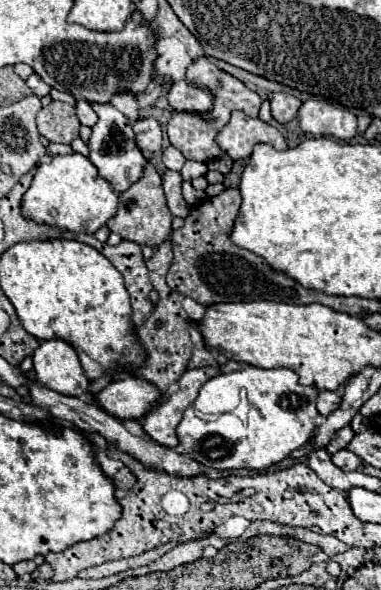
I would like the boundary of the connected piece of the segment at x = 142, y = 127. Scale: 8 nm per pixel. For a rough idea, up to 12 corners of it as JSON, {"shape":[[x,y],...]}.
{"shape":[[156,119],[132,123],[142,151],[162,149],[162,129]]}

